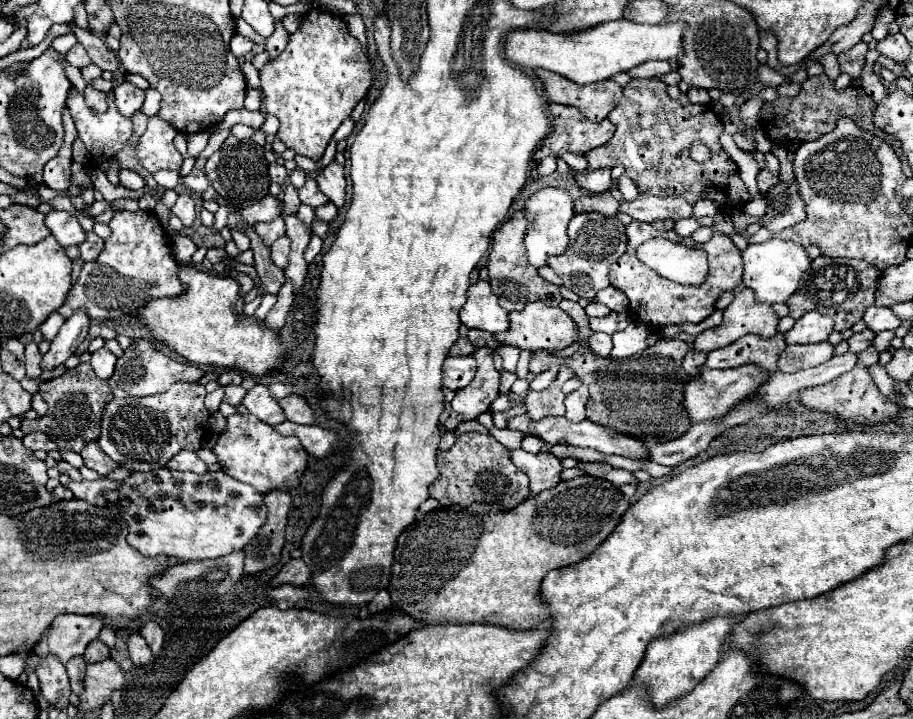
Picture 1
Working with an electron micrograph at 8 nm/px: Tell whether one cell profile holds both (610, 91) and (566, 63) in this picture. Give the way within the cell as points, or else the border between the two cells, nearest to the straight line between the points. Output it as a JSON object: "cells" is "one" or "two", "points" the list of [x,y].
{"cells":"two","points":[[533,71],[544,68],[544,70],[556,72],[556,74],[565,76],[568,80],[581,85],[594,84],[594,82],[611,79]]}

